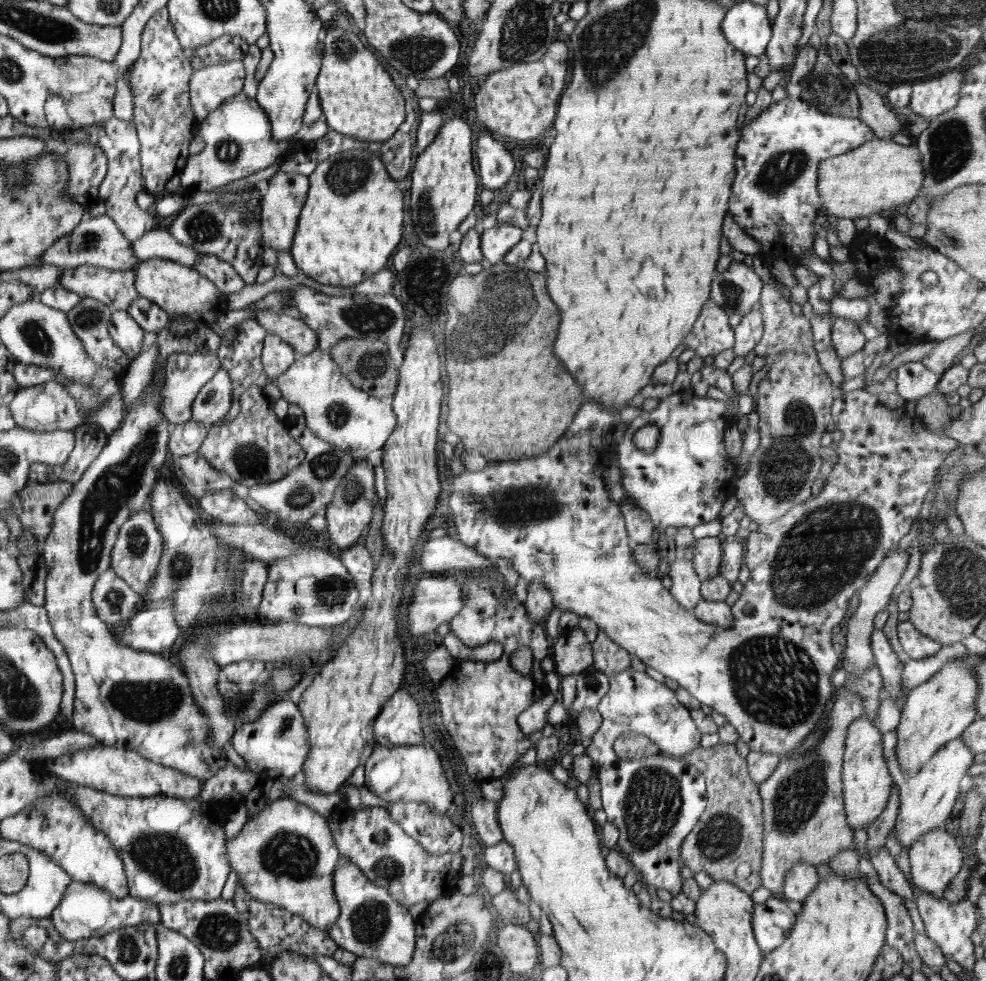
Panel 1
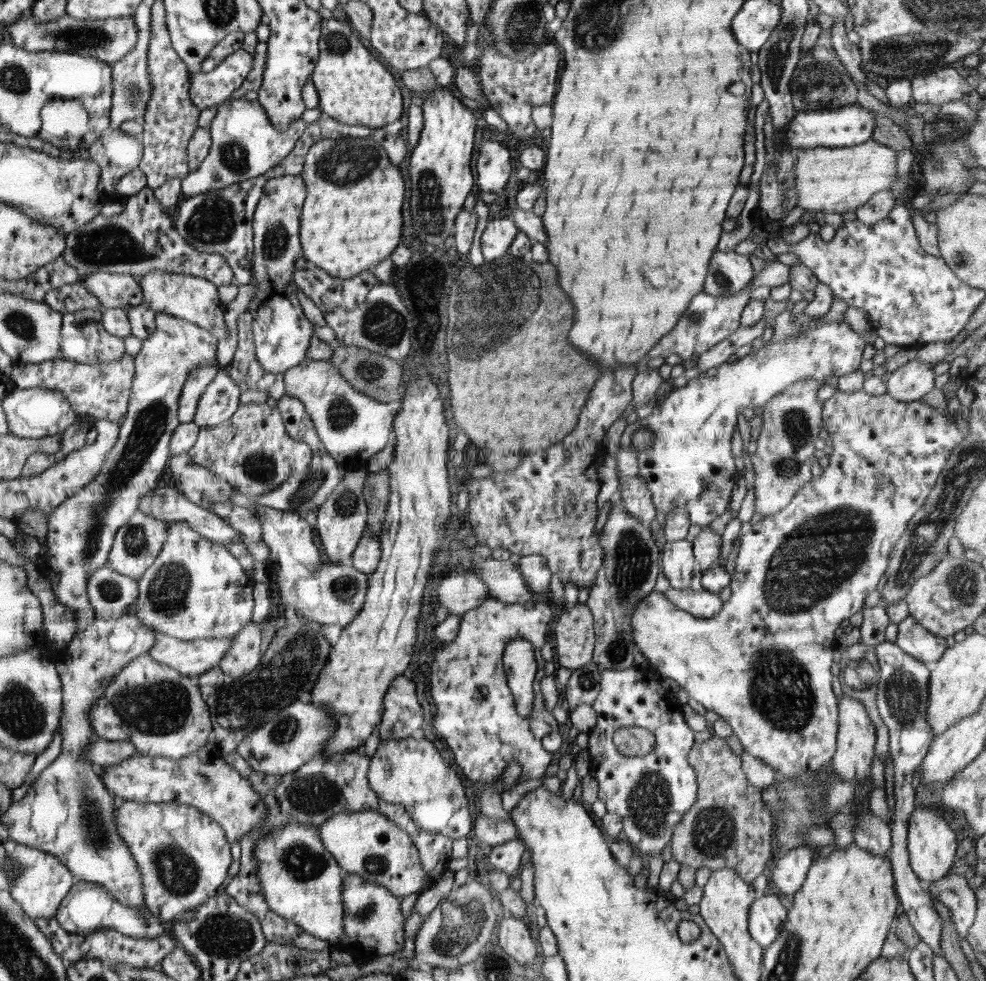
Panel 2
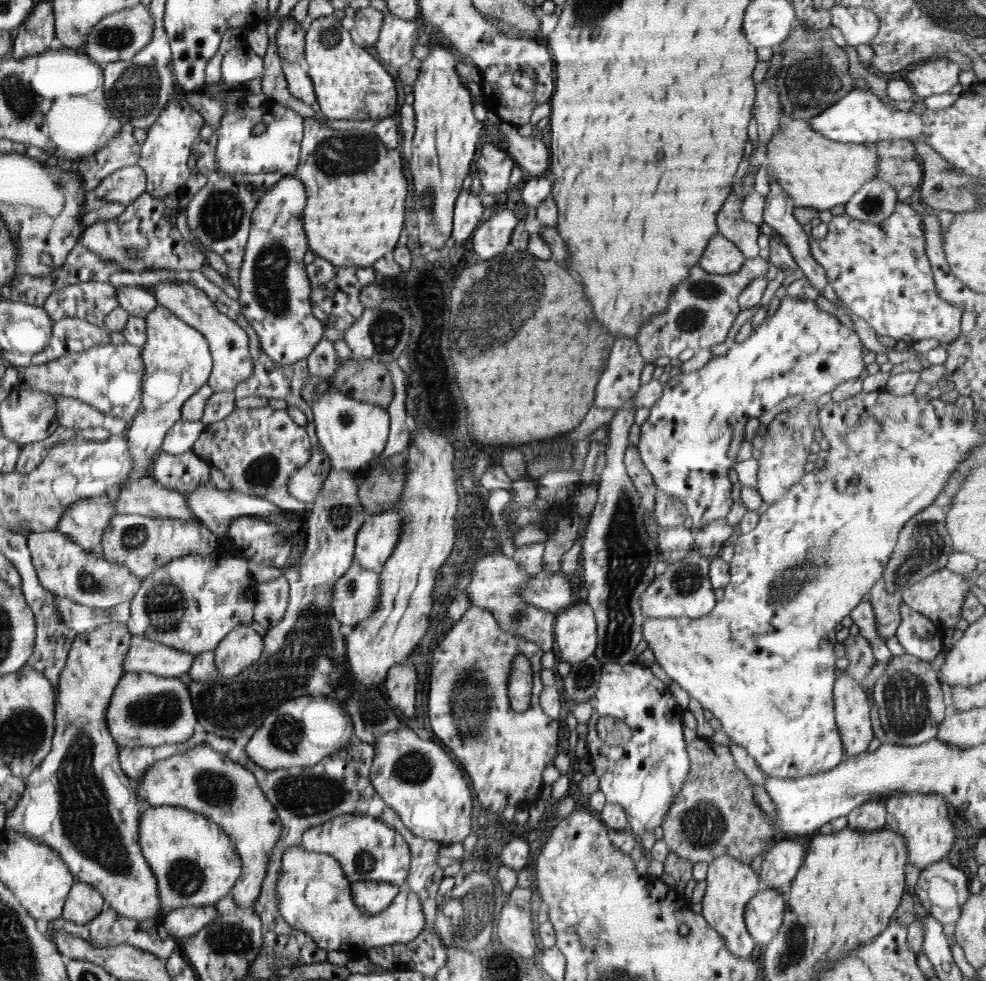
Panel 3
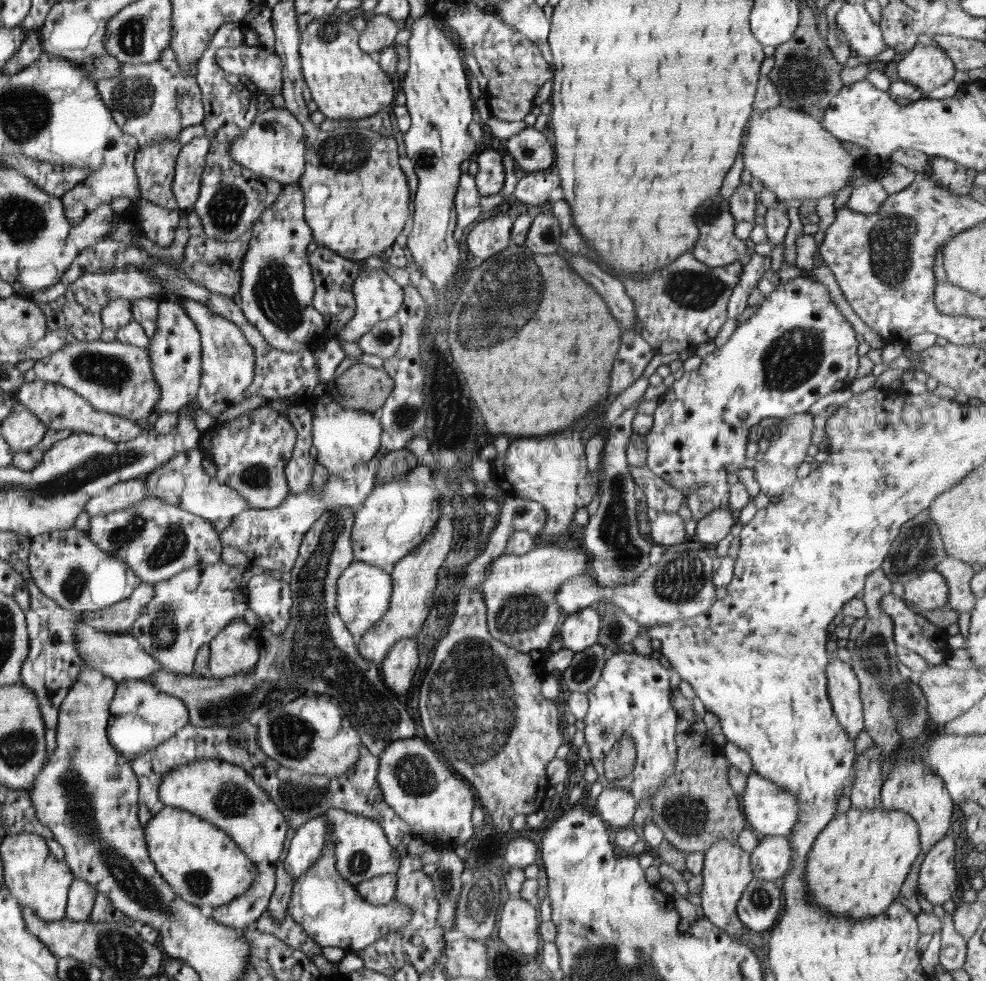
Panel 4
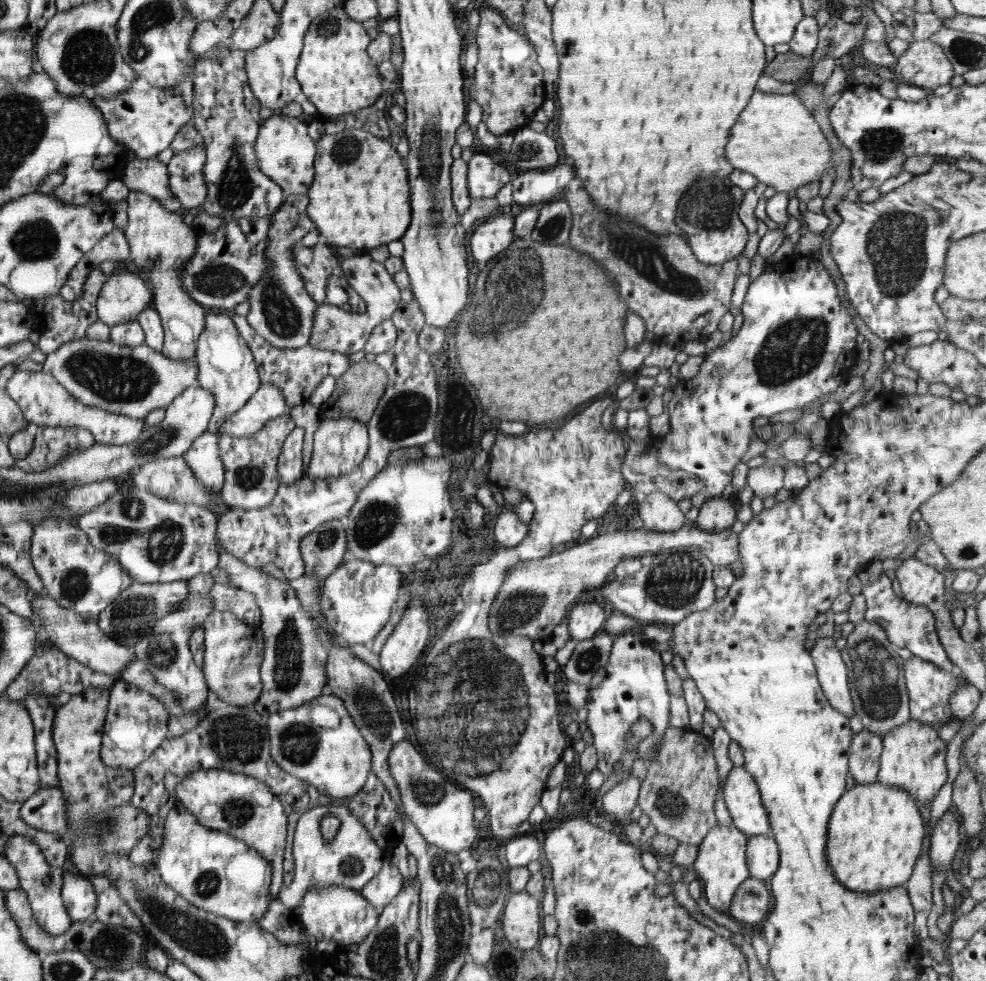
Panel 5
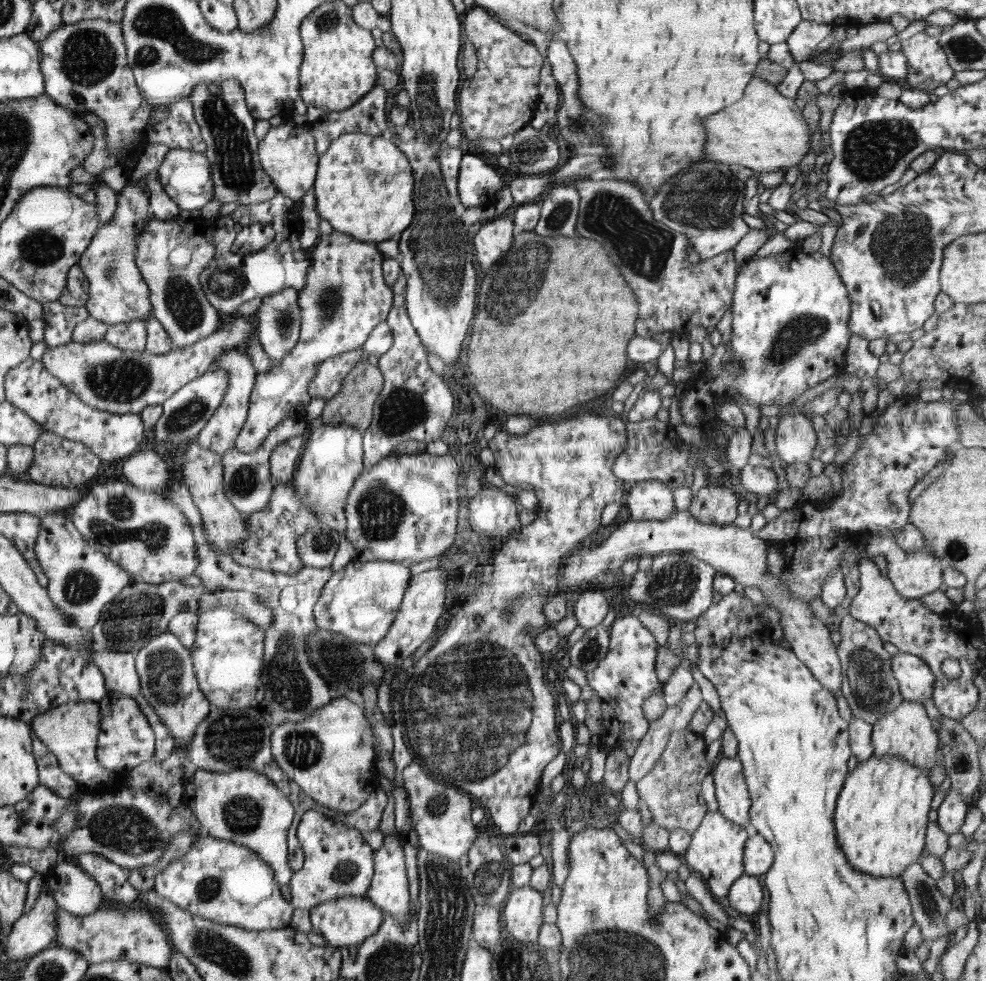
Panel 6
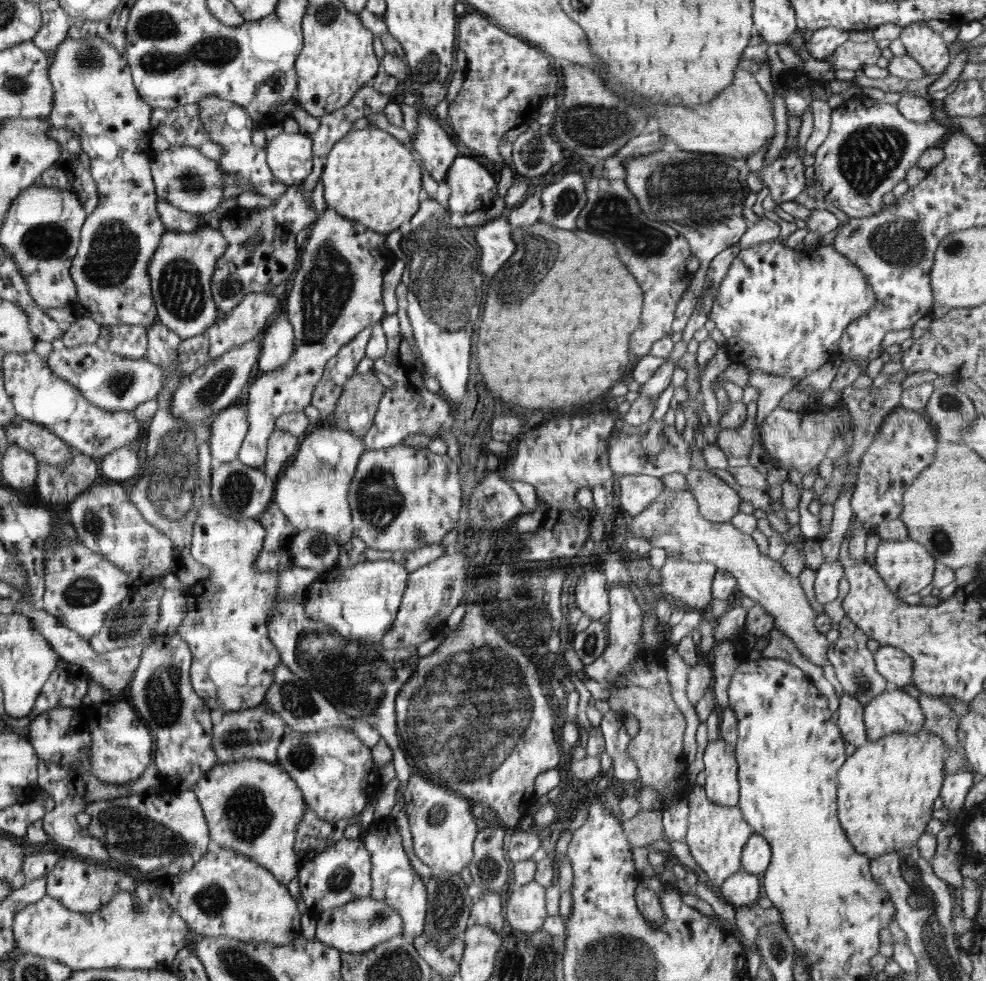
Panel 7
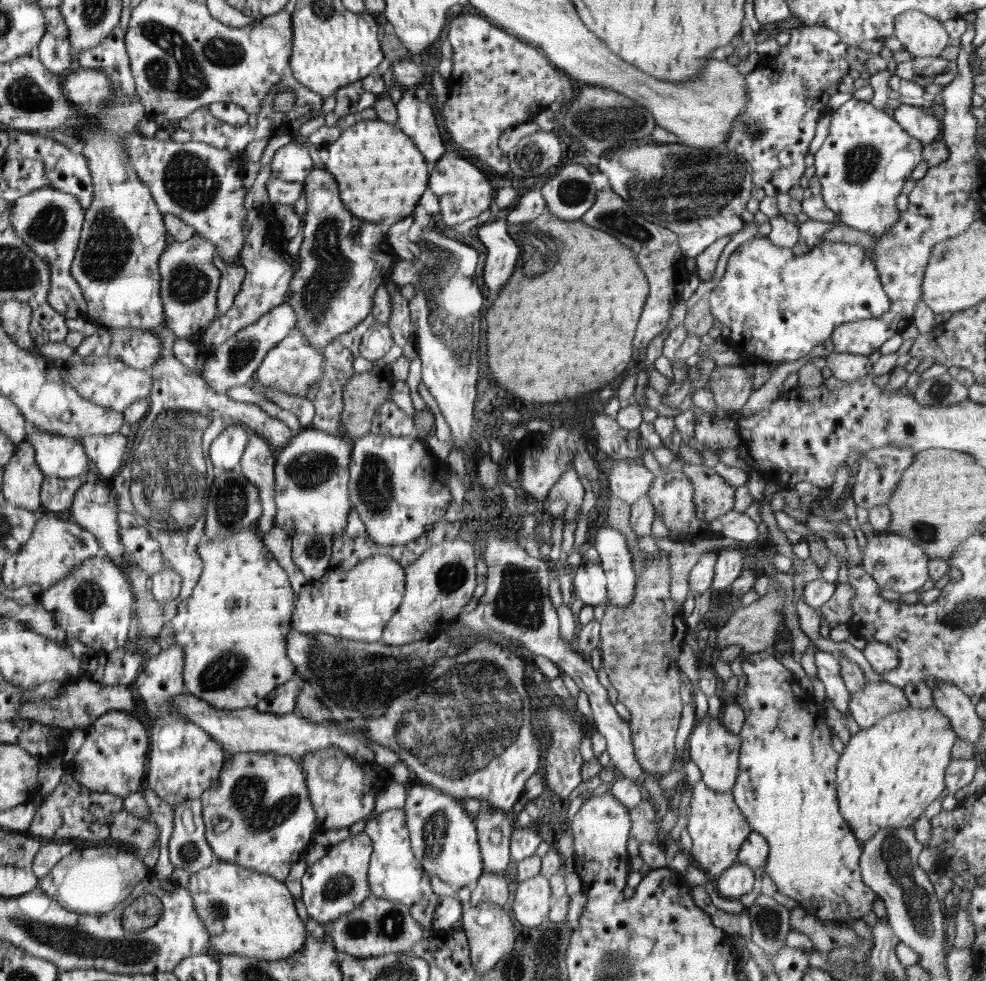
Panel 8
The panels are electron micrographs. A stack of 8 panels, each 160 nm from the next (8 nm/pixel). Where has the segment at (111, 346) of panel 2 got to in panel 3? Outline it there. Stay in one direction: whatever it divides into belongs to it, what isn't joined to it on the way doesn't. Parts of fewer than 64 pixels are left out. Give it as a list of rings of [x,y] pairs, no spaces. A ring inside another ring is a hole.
[[[70,316],[54,322],[52,334],[52,344],[44,350],[44,354],[48,354],[48,360],[51,361],[59,359],[60,356],[88,352],[96,346],[110,344],[109,331],[106,328]]]

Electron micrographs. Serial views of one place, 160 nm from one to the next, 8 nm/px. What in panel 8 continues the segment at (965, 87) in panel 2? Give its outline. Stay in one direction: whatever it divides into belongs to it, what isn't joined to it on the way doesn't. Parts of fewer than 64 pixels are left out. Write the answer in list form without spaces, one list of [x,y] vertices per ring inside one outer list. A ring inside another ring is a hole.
[[[906,10],[893,21],[895,37],[914,57],[940,57],[950,38],[944,25],[918,10]]]

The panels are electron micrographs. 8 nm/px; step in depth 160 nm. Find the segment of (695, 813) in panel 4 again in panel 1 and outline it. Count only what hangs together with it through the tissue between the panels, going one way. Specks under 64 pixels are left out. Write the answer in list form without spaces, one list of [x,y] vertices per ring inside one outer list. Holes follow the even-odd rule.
[[[720,742],[711,748],[698,745],[695,749],[687,754],[687,760],[704,775],[708,792],[707,807],[701,812],[696,827],[684,838],[680,847],[680,858],[690,870],[707,872],[714,881],[731,882],[750,895],[761,885],[764,815],[759,784],[750,778],[747,761],[738,755],[735,743]]]

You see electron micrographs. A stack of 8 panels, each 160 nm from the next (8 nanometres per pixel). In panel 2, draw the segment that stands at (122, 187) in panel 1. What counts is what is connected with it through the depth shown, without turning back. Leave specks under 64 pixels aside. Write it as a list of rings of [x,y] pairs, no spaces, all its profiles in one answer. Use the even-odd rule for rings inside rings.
[[[119,128],[112,129],[112,132],[102,133],[100,138],[90,145],[86,155],[102,169],[98,186],[101,196],[119,201],[124,212],[128,196],[118,194],[115,188],[122,176],[139,166],[143,157],[142,142]]]

